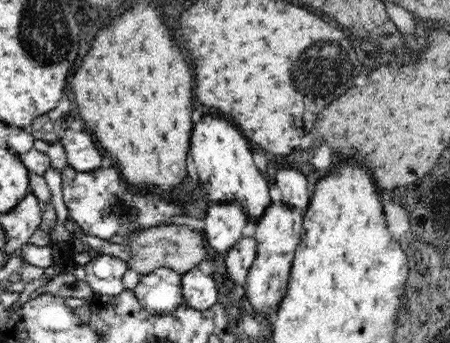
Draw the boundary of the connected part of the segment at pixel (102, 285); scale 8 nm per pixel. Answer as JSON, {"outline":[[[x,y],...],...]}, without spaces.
{"outline":[[[98,254],[85,264],[86,281],[95,294],[116,296],[125,288],[122,276],[126,272],[126,263],[108,254]]]}

